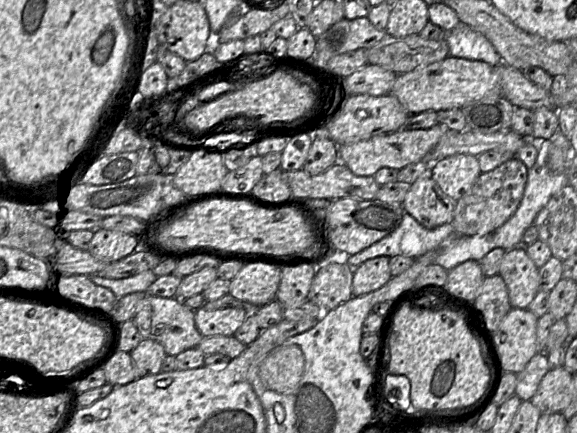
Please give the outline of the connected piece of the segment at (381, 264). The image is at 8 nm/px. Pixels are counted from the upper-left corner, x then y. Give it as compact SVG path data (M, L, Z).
M379 256L354 268L351 286L353 297L376 291L392 278L389 260L390 257Z

